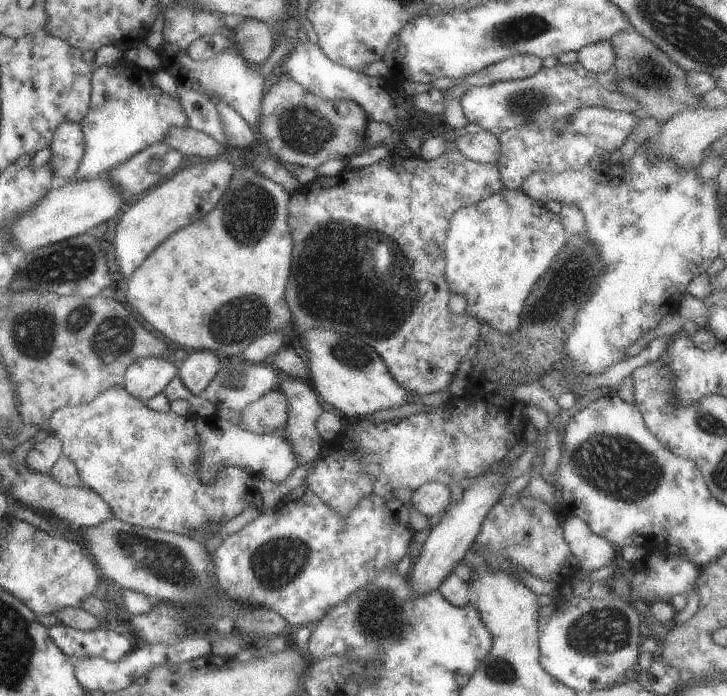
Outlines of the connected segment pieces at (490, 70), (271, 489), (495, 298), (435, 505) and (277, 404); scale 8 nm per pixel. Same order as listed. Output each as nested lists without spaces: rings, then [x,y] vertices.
[[[522,53],[489,64],[463,79],[441,77],[430,84],[437,91],[453,90],[453,88],[469,91],[474,87],[491,85],[500,81],[525,79],[536,74],[541,68],[541,59]]]
[[[311,462],[301,463],[290,474],[279,483],[273,483],[265,481],[258,476],[255,476],[253,482],[257,494],[261,498],[261,511],[267,511],[276,504],[280,497],[287,495],[290,491],[293,491],[299,484],[304,482],[306,473],[312,468]]]
[[[519,188],[500,189],[492,196],[464,205],[451,214],[442,243],[445,281],[451,293],[465,298],[467,315],[485,322],[499,333],[518,331],[523,302],[533,284],[551,268],[552,261],[568,238],[559,216],[553,214],[545,203],[526,197]]]
[[[430,481],[411,490],[404,501],[410,501],[417,512],[430,518],[446,510],[450,504],[450,491],[445,484]]]
[[[276,388],[266,391],[258,400],[247,404],[240,411],[240,418],[235,424],[241,429],[252,431],[253,433],[281,433],[288,418],[288,405],[284,395]]]

